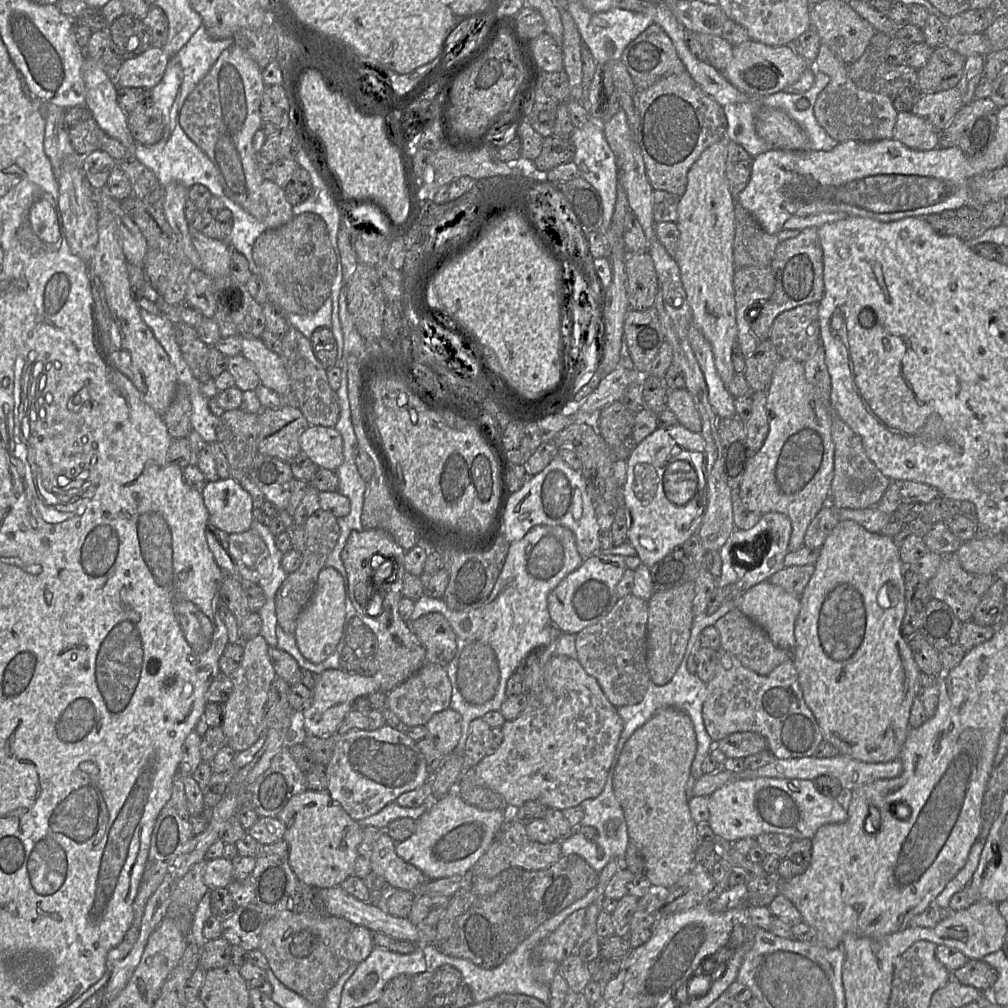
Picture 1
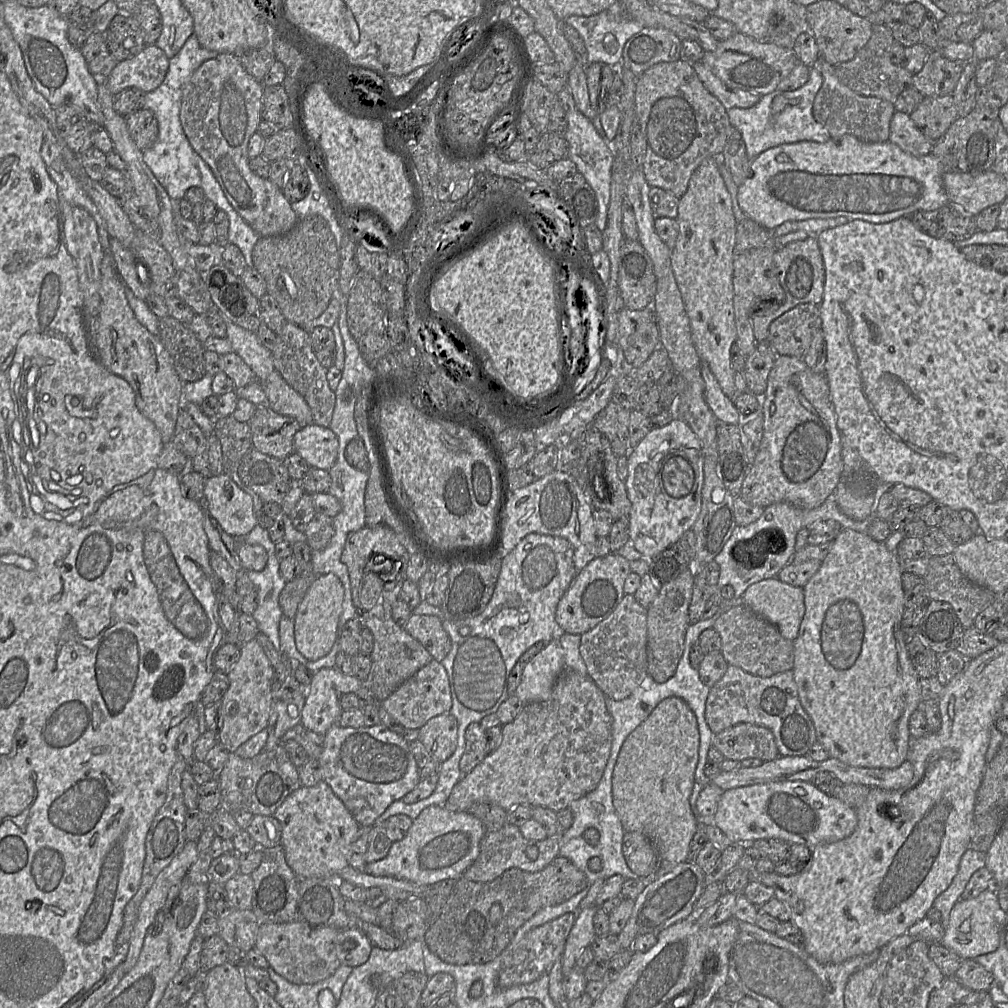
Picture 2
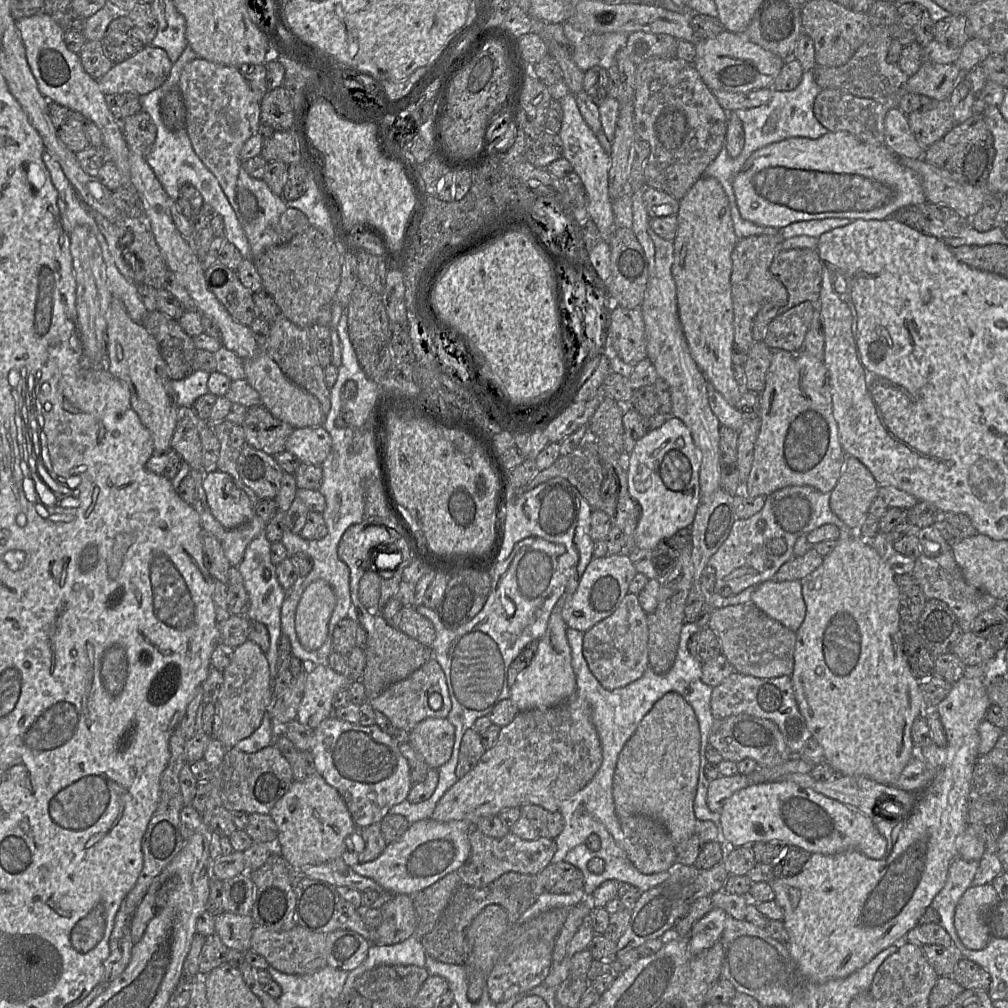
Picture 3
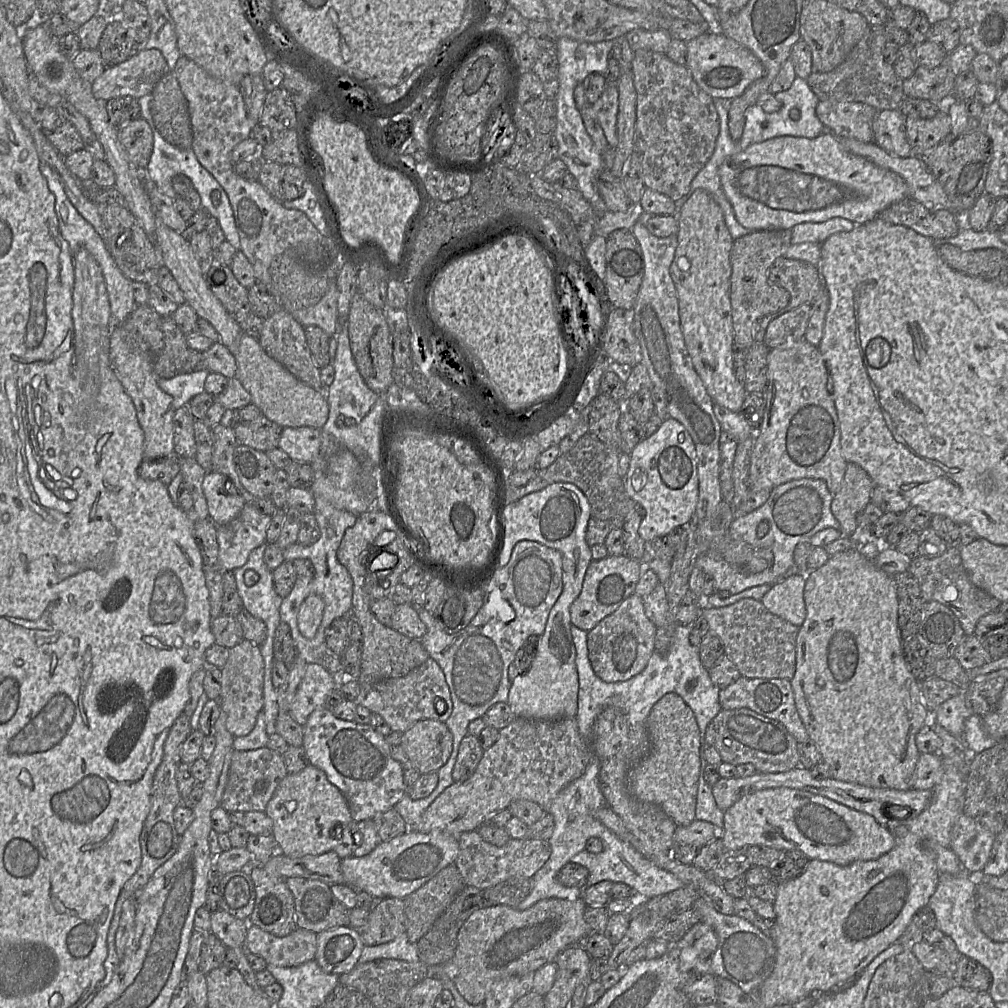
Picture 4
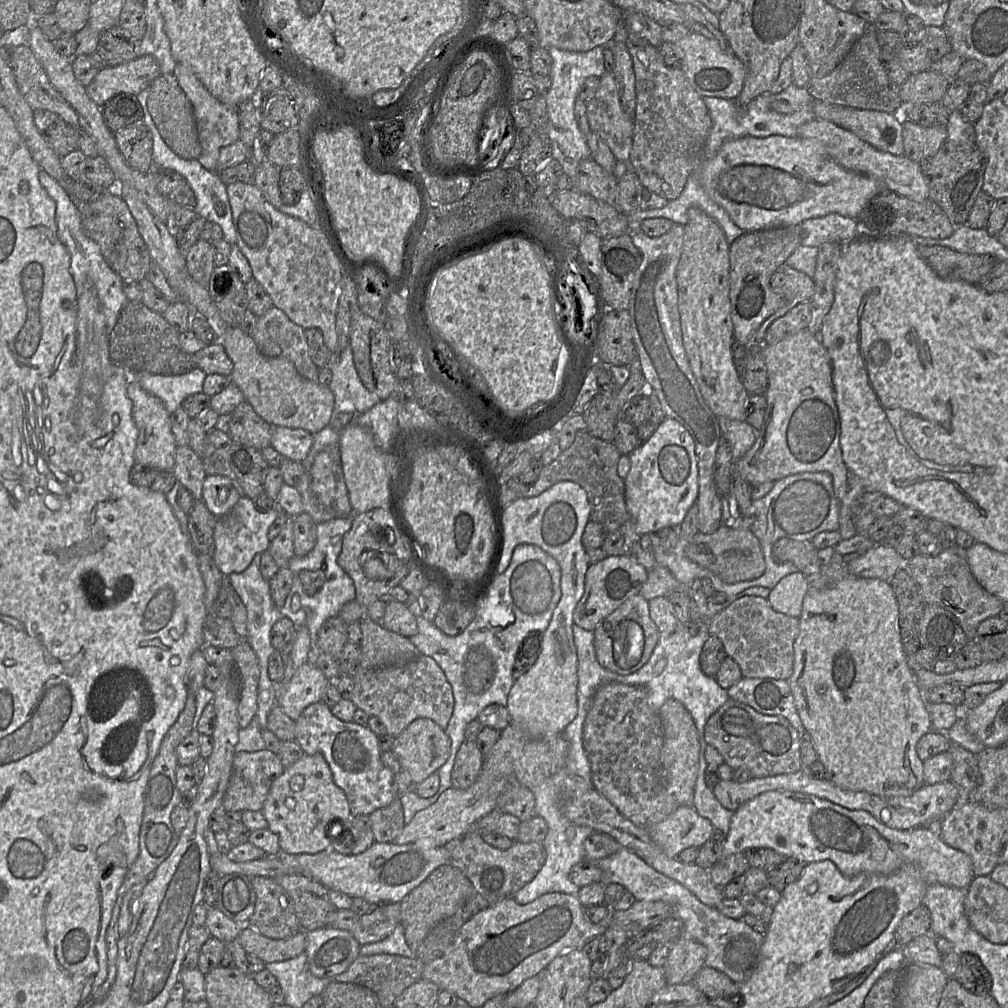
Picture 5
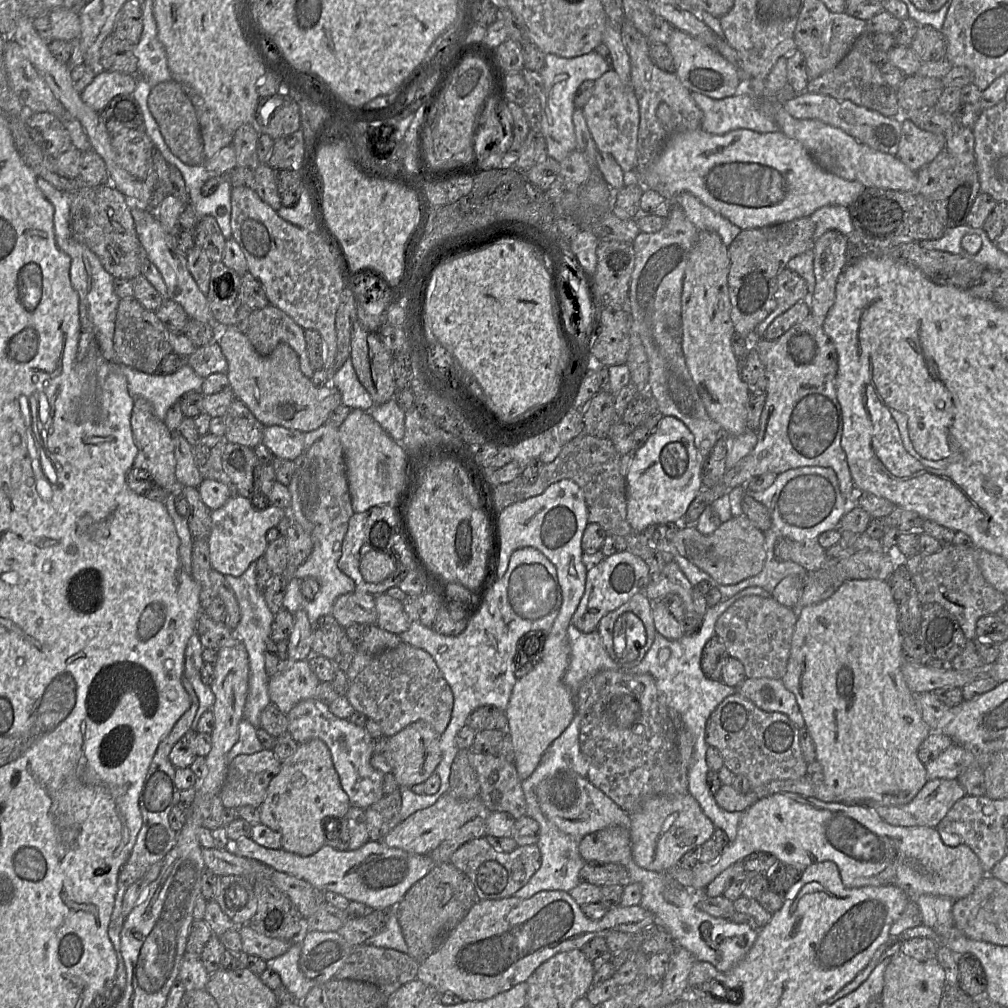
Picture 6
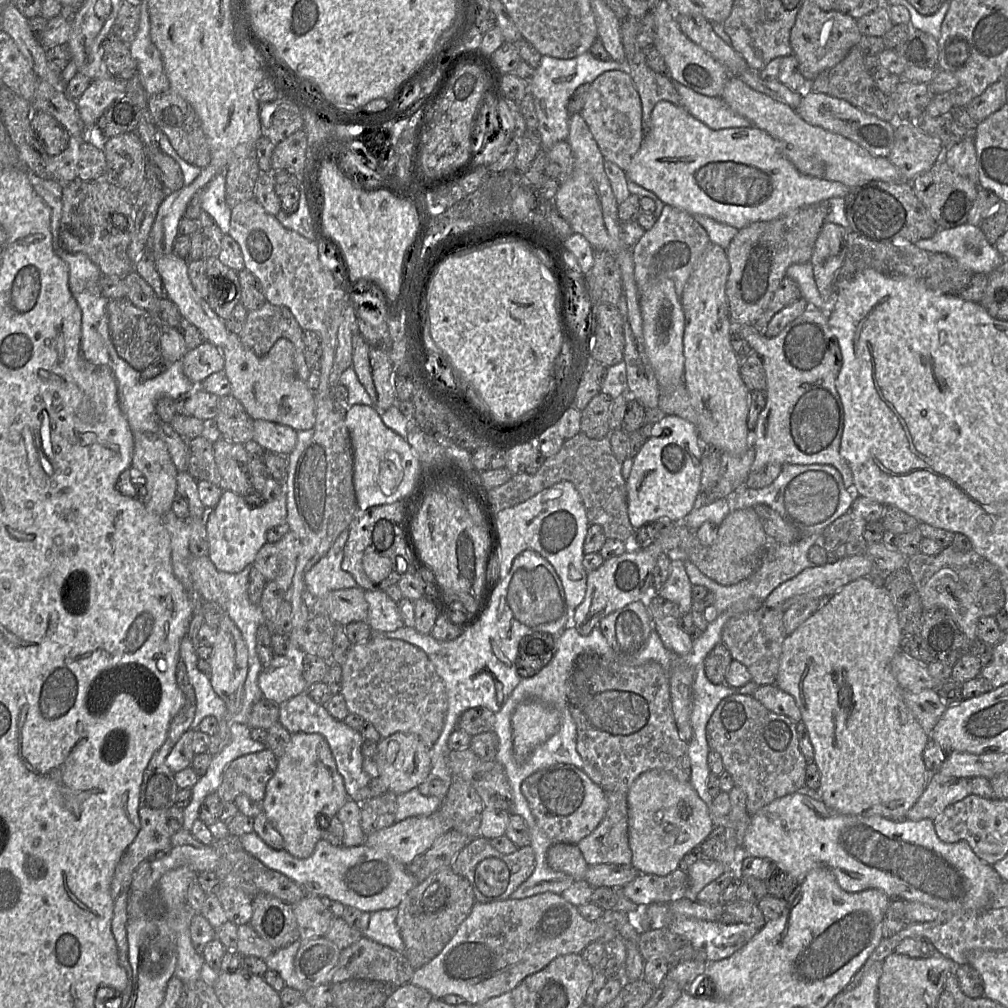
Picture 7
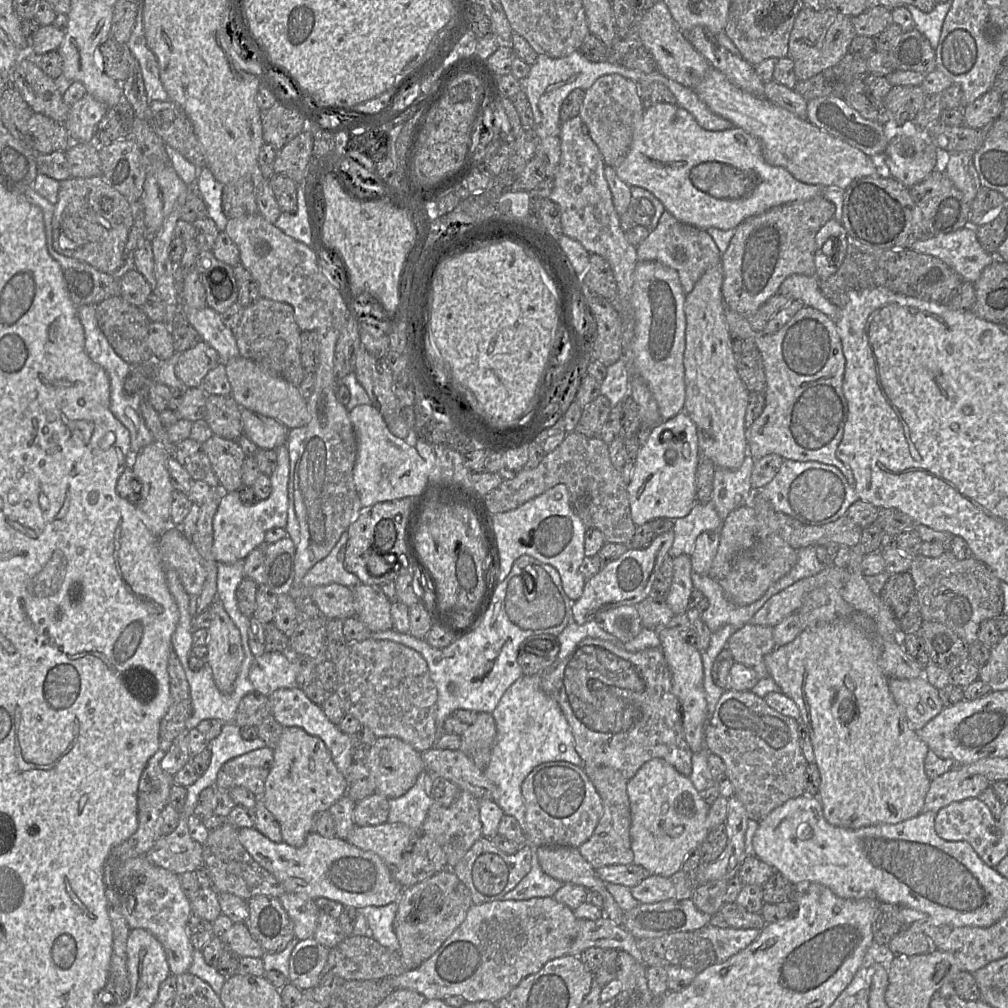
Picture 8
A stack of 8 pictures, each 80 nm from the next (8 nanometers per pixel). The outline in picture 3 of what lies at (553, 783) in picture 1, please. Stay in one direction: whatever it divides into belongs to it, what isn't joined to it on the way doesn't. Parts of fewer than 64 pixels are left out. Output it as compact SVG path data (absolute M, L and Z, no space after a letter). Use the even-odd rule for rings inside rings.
M578 694L573 695L563 703L549 708L535 708L525 711L520 711L513 721L501 727L499 736L493 747L489 750L486 750L484 754L479 759L476 766L469 771L466 775L459 778L454 785L452 785L445 794L441 797L441 799L436 804L436 807L432 813L431 818L440 821L440 822L448 822L448 821L462 821L467 822L469 824L475 824L486 817L497 815L501 811L509 808L520 808L523 805L537 805L548 812L555 813L559 810L561 804L569 799L570 797L574 796L578 791L584 788L595 776L597 771L599 770L602 764L603 756L602 756L602 748L600 739L595 728L595 725L592 721L592 708L589 703L583 699Z

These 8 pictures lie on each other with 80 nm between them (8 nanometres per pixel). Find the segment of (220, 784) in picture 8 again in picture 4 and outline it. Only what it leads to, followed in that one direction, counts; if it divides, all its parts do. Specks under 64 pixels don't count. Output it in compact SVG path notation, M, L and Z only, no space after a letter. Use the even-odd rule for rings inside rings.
M262 747L256 750L237 751L231 756L227 784L221 807L230 812L264 812L280 782L288 775L282 755Z

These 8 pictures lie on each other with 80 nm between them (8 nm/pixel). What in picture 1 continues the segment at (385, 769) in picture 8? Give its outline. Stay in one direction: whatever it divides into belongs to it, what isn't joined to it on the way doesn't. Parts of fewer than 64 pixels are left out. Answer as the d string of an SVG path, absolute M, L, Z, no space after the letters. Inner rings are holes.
M445 709L434 714L428 723L427 736L444 756L452 753L461 737L462 717L455 710Z

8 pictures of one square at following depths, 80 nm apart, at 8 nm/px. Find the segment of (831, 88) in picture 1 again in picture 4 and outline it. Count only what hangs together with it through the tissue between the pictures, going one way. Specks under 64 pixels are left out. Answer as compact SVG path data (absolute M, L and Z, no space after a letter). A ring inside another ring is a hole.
M819 100L815 113L826 131L839 138L854 138L865 143L874 141L872 123L878 110L868 104Z

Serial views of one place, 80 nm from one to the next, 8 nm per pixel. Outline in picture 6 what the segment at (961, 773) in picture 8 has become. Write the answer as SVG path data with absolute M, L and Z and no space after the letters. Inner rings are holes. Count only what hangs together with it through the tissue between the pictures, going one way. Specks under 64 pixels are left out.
M956 779L928 780L911 802L901 806L871 806L888 824L936 828L952 806L966 796Z

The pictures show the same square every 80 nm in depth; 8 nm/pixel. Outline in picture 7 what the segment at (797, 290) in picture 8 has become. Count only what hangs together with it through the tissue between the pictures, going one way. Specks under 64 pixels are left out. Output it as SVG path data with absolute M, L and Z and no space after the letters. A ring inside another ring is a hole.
M810 261L790 265L785 276L797 282L801 298L806 300L809 307L818 308L826 313L831 311L831 302L824 301L818 291Z

